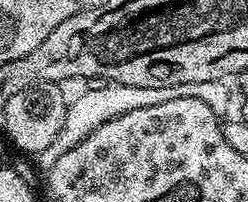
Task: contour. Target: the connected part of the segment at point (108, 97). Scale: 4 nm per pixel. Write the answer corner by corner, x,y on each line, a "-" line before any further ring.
223,80
177,84
173,88
133,88
133,84
117,84
116,82
92,85
95,86
92,90
87,90
84,94
79,94
76,98
72,97
68,101
65,124
61,124
61,132
57,132
57,136
53,140
53,144
49,144
49,148
45,148
37,155
40,171
51,170
57,159
65,156
65,152
69,152
69,148
77,148
77,144
81,144
81,140
85,140
85,136
89,136
89,132
101,128
101,124
105,124
117,116
125,116
125,112
134,112
137,108
149,108
153,104
161,104
165,100
174,98
192,98
209,104
209,108
213,108
216,114
226,115
227,85
228,83

